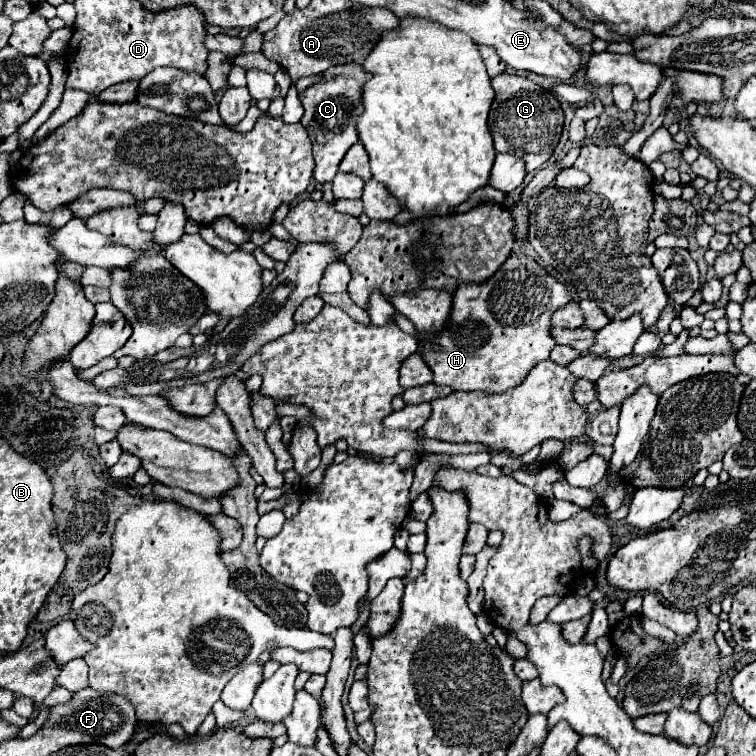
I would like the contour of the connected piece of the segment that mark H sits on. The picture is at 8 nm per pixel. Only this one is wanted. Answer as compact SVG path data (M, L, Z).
M512 252L512 256L500 266L500 272L486 280L484 284L460 284L452 298L452 312L448 318L446 328L438 334L430 332L416 332L420 342L430 342L434 346L420 346L420 354L428 368L434 374L436 386L449 386L454 391L480 390L480 392L506 392L514 388L528 376L528 372L548 360L556 340L552 338L552 314L566 306L572 300L568 288L550 276L534 258L526 256L524 252Z

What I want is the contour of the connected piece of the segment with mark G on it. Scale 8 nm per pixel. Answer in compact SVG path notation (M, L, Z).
M500 74L492 78L492 88L496 92L496 98L490 108L488 124L494 138L494 148L496 152L508 152L522 158L526 162L526 170L534 172L548 162L556 144L560 142L564 128L564 110L552 92L540 88L524 76Z

